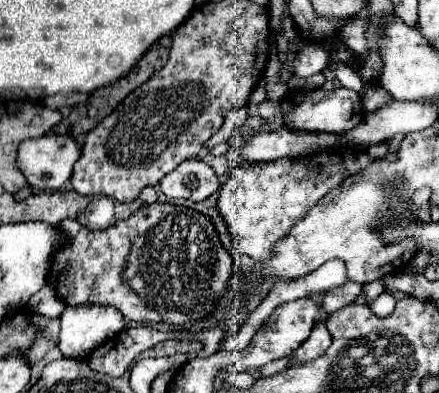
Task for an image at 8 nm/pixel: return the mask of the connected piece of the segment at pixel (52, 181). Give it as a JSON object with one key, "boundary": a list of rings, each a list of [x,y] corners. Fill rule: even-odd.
{"boundary":[[[48,133],[38,139],[28,139],[20,143],[16,155],[16,167],[22,171],[30,187],[36,187],[40,191],[58,191],[66,181],[70,181],[72,167],[78,157],[80,157],[80,147],[74,141],[74,137]]]}

